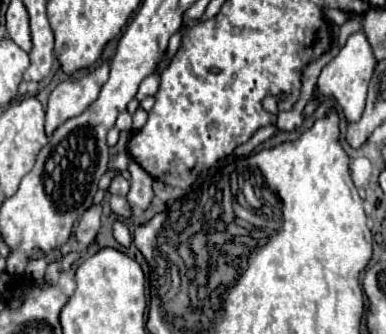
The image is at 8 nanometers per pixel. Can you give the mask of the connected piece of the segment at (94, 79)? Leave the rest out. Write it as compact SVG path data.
M104 64L84 78L60 82L48 98L46 136L52 136L60 124L78 116L86 106L90 106L90 102L98 98L106 80L108 80L108 66Z

